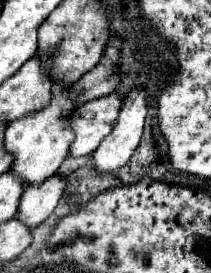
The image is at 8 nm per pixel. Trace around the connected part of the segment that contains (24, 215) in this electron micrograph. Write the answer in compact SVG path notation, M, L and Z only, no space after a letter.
M58 174L50 176L40 188L26 188L20 198L16 220L20 220L28 228L40 226L56 208L64 188L66 182Z

